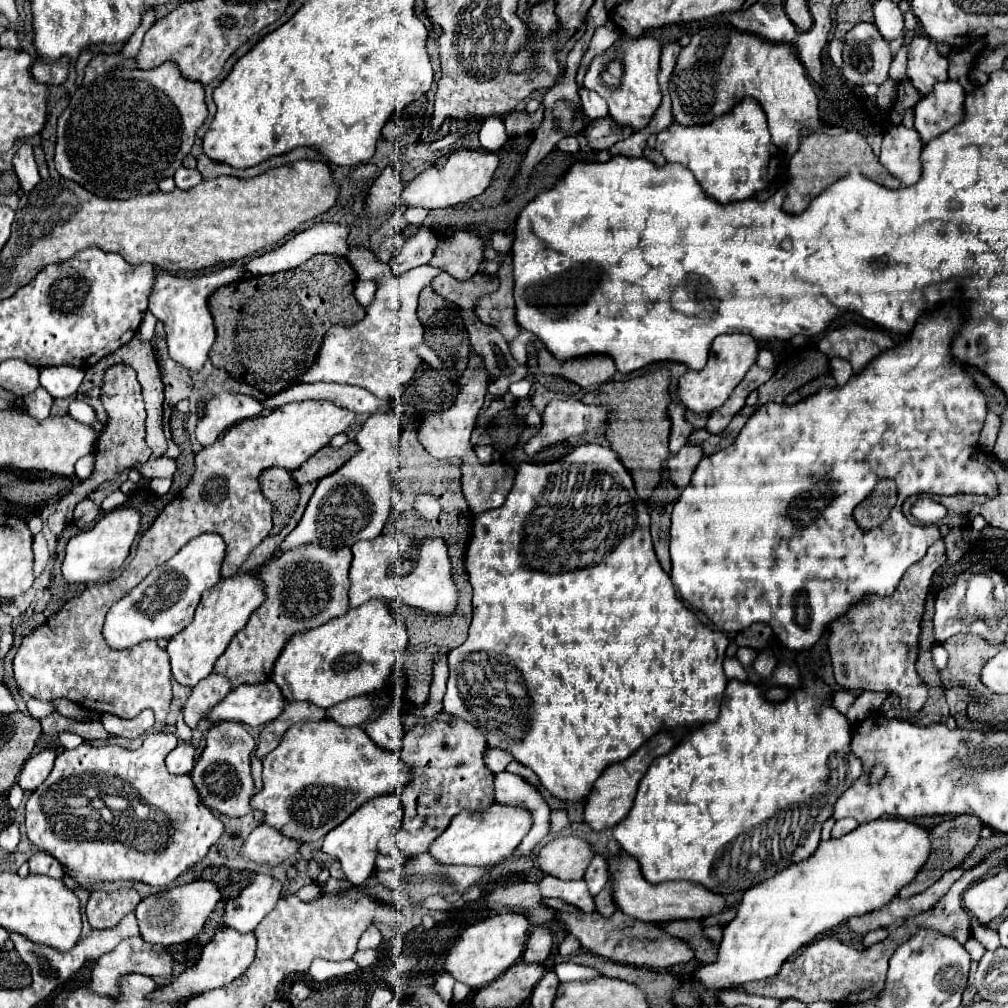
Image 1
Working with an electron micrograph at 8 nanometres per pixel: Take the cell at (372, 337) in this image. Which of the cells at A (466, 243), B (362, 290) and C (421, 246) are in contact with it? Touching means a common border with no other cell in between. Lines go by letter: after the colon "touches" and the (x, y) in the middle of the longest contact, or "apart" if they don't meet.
A: touches (438, 266)
B: touches (374, 296)
C: touches (403, 273)

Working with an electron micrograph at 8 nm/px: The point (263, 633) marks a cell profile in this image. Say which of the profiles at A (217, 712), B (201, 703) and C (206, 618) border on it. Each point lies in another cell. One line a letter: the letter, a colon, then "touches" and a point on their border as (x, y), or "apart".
A: touches (251, 684)
B: touches (224, 676)
C: touches (247, 619)

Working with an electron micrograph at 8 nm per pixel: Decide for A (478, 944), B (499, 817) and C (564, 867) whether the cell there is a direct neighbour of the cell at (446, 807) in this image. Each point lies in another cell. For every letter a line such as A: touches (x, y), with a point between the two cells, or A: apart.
A: apart
B: touches (452, 820)
C: apart

